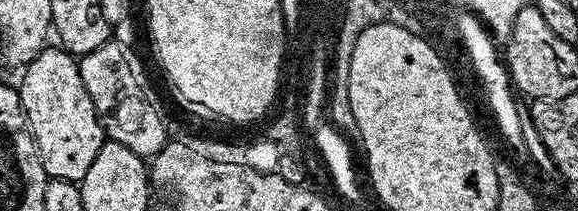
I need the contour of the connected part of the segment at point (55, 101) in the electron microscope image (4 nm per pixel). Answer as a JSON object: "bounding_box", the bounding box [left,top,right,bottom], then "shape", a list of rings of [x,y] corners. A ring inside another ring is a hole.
{"bounding_box":[19,46,107,184],"shape":[[[46,46],[24,68],[25,76],[19,82],[19,90],[29,128],[37,142],[37,152],[43,161],[43,169],[50,179],[66,179],[80,184],[87,169],[91,169],[91,161],[95,161],[99,149],[107,141],[107,136],[101,127],[101,120],[97,118],[97,110],[91,97],[87,97],[87,89],[83,89],[83,77],[79,77],[77,65],[78,60],[60,46]]]}

